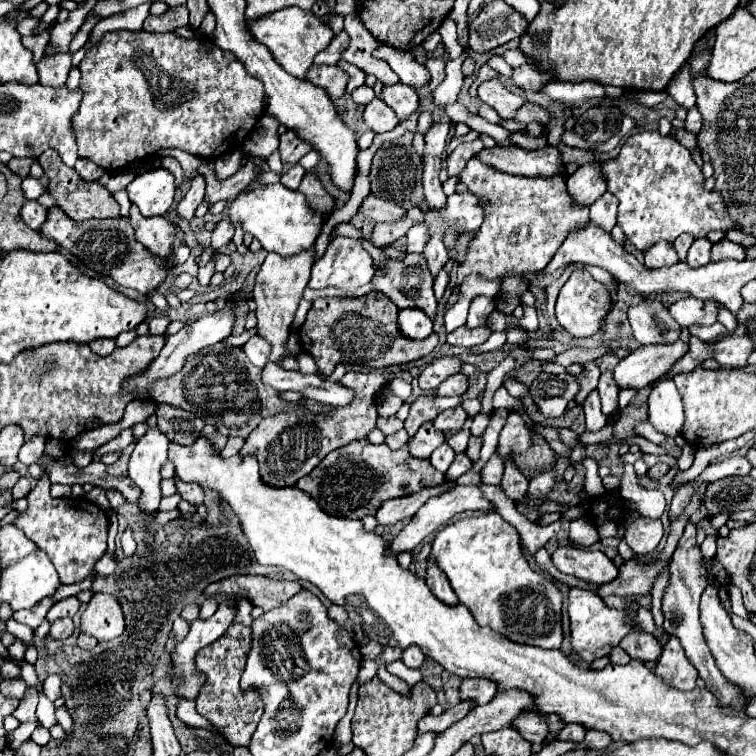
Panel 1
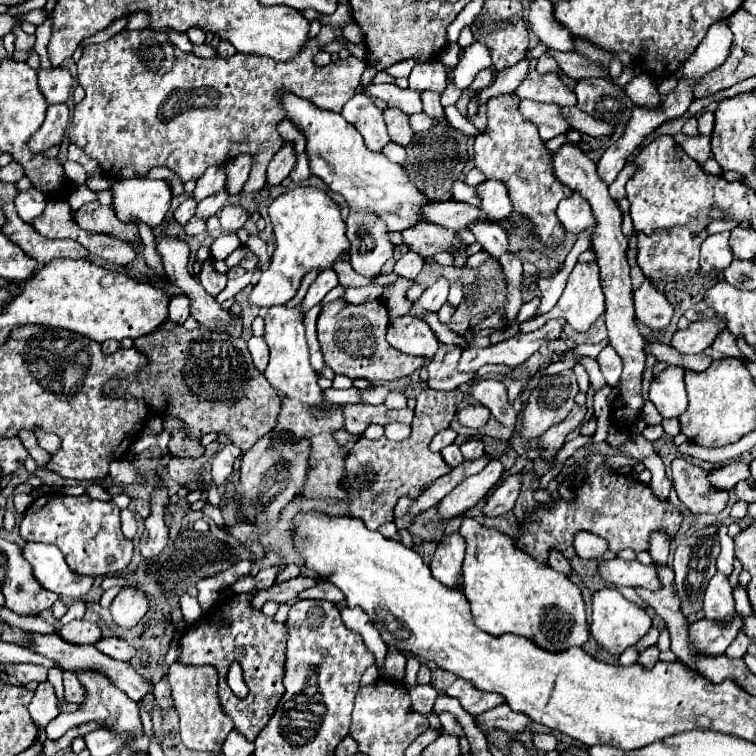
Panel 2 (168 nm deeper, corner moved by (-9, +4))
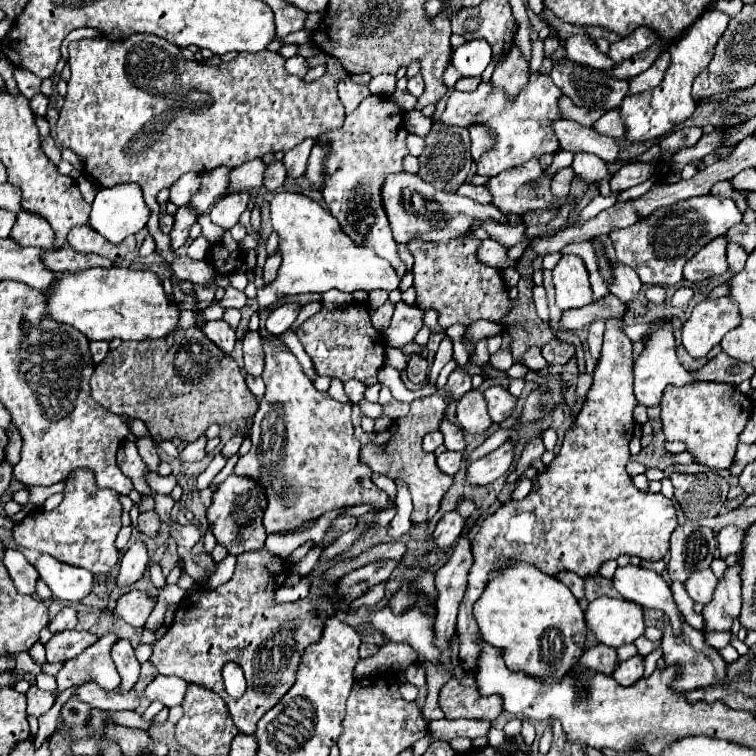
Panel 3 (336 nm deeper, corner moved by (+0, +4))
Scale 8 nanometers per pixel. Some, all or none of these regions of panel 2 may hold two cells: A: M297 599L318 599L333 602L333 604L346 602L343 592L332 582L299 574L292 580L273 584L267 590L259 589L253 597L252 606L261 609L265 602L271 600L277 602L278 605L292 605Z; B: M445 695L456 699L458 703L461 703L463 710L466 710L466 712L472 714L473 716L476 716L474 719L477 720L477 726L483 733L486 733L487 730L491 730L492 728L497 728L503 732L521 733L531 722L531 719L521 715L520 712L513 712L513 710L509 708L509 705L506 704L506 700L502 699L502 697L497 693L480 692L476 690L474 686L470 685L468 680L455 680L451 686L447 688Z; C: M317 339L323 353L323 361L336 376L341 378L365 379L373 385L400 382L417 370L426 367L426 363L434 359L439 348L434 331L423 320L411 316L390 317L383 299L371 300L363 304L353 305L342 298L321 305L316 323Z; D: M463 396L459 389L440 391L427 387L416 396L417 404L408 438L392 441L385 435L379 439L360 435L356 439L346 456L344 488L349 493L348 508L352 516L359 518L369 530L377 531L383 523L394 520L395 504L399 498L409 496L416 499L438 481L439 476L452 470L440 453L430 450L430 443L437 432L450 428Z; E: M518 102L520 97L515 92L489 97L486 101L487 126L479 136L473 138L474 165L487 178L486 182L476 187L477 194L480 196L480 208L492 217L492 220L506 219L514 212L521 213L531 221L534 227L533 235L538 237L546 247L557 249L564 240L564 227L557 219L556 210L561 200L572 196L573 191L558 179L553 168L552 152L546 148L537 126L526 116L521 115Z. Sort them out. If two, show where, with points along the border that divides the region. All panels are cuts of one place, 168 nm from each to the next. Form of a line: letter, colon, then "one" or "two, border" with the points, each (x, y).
A: two, border (322, 580), (304, 589), (297, 596), (298, 598)
B: two, border (505, 703), (503, 702), (487, 711), (482, 711), (476, 717)
C: two, border (390, 317), (385, 338), (399, 351), (405, 354), (416, 355), (427, 361)
D: one
E: two, border (487, 179), (498, 179), (506, 186), (514, 211)

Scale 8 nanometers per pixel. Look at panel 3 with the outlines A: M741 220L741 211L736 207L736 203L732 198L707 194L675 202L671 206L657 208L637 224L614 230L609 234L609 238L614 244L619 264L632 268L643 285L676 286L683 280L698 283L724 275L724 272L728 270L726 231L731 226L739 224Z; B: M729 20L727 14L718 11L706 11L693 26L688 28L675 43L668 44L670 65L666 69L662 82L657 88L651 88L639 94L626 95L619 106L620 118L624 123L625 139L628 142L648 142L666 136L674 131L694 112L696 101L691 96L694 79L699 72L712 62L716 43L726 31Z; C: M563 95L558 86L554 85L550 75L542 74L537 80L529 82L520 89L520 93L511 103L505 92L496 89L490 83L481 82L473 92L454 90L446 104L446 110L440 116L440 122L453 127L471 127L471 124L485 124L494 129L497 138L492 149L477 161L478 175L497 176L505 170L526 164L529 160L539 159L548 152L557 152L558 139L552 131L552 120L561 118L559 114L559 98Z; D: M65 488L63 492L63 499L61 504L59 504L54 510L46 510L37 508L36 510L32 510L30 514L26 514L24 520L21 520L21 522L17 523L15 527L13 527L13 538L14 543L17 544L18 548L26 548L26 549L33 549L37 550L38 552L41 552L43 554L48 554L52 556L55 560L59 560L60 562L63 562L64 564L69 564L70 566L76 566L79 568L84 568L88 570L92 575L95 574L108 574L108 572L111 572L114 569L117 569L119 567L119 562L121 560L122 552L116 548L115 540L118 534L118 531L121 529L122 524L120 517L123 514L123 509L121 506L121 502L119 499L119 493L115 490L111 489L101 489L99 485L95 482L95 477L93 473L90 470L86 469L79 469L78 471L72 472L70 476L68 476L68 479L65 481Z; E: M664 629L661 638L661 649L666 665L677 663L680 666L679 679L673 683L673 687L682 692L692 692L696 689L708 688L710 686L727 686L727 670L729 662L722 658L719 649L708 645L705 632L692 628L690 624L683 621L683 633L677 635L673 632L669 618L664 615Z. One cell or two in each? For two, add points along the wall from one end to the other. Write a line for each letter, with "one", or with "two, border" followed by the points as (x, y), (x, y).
A: two, border (724, 236), (718, 235), (711, 239), (683, 266), (683, 279)
B: one
C: one
D: one
E: one

